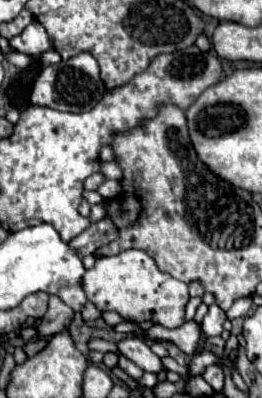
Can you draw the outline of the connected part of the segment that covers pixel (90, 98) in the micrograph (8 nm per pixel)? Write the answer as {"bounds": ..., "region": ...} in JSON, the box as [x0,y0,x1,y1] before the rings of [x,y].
{"bounds":[31,53,105,113],"region":[[[79,53],[67,61],[61,61],[57,65],[47,65],[41,75],[37,77],[31,93],[31,103],[39,107],[53,107],[57,111],[69,111],[69,113],[81,113],[91,111],[105,95],[105,85],[99,77],[99,65],[95,57],[89,53]]]}

